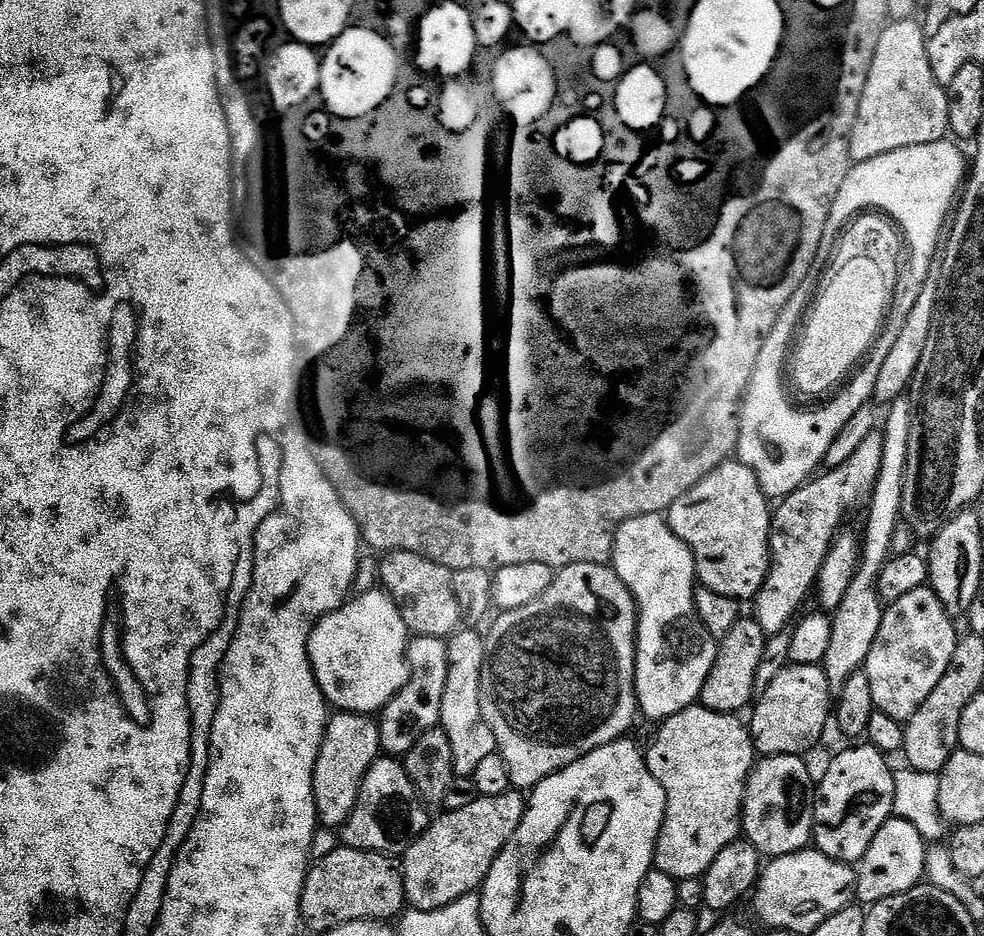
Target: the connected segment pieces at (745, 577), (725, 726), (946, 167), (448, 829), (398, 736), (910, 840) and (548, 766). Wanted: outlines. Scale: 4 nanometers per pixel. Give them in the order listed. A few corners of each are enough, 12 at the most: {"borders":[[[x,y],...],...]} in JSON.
{"borders":[[[729,458],[668,507],[699,583],[741,602],[766,582],[769,497]],[[703,706],[646,748],[666,790],[654,864],[703,877],[741,839],[758,753]],[[945,138],[853,163],[839,215],[885,212],[930,267],[964,180]],[[525,797],[435,817],[403,853],[405,901],[429,912],[475,893]],[[408,645],[408,681],[378,716],[380,746],[402,758],[437,727],[448,646]],[[893,818],[859,861],[856,900],[917,887],[926,842]],[[568,564],[490,656],[531,790],[638,716],[632,592]]]}

